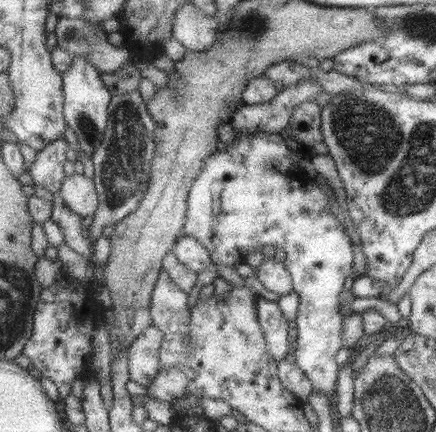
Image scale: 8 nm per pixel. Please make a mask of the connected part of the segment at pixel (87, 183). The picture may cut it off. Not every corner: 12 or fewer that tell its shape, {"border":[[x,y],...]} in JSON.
{"border":[[73,173],[59,191],[81,216],[94,216],[99,192],[94,179]]}

